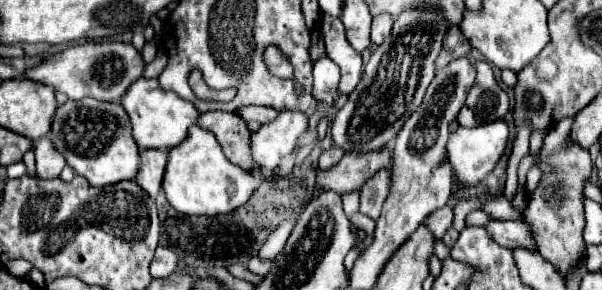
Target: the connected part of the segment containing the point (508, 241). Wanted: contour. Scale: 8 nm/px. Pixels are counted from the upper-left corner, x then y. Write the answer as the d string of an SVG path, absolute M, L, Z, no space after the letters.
M491 219L487 225L487 233L491 235L491 239L503 247L533 247L537 249L537 243L531 235L531 227L529 223L521 221L499 221L499 219Z

